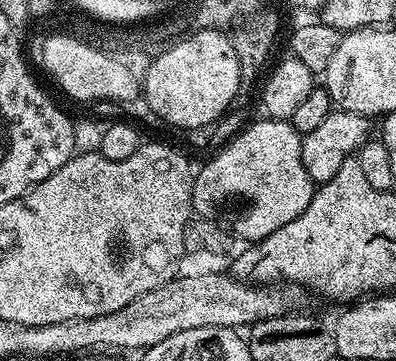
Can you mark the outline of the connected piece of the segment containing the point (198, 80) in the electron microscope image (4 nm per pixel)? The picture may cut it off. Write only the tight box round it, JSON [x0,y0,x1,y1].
[141,28,239,130]

